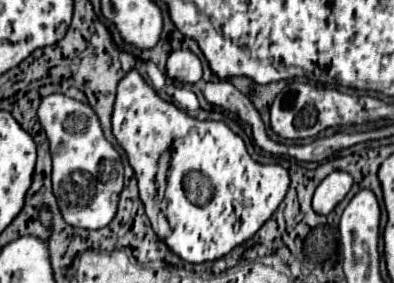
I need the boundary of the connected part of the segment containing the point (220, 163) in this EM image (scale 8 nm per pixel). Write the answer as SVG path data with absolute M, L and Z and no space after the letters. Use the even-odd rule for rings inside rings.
M135 68L127 72L127 76L123 76L123 80L117 86L117 98L113 106L113 136L125 150L129 164L135 170L139 194L147 194L147 184L155 188L155 172L159 166L159 158L163 150L175 144L169 160L169 170L167 170L165 196L161 198L159 204L155 204L157 210L153 212L155 216L151 214L151 222L153 222L153 228L159 232L159 214L161 218L165 218L169 232L165 234L163 242L185 262L197 264L197 262L217 260L229 254L241 242L249 240L271 218L271 214L277 210L277 206L281 204L289 188L289 174L283 166L255 162L249 156L243 138L237 136L225 122L215 122L215 120L201 122L197 118L191 118L185 110L177 108L175 104L161 100L157 92L143 80L143 76ZM199 184L205 184L203 186L205 190L207 190L207 184L211 184L211 192L213 192L211 200L201 206L189 202L187 198L187 196L201 196L201 192L195 192L201 188Z

